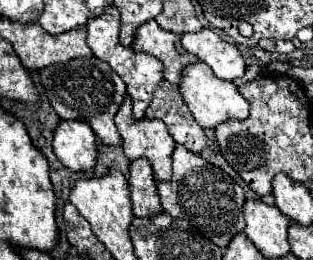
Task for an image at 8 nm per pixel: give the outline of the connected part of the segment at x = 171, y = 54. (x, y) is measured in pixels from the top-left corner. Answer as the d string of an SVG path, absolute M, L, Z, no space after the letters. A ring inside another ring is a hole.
M148 21L136 31L132 47L136 51L160 59L164 63L164 79L176 85L182 83L182 71L198 61L198 59L184 59L180 49L180 35L160 29L156 21Z

